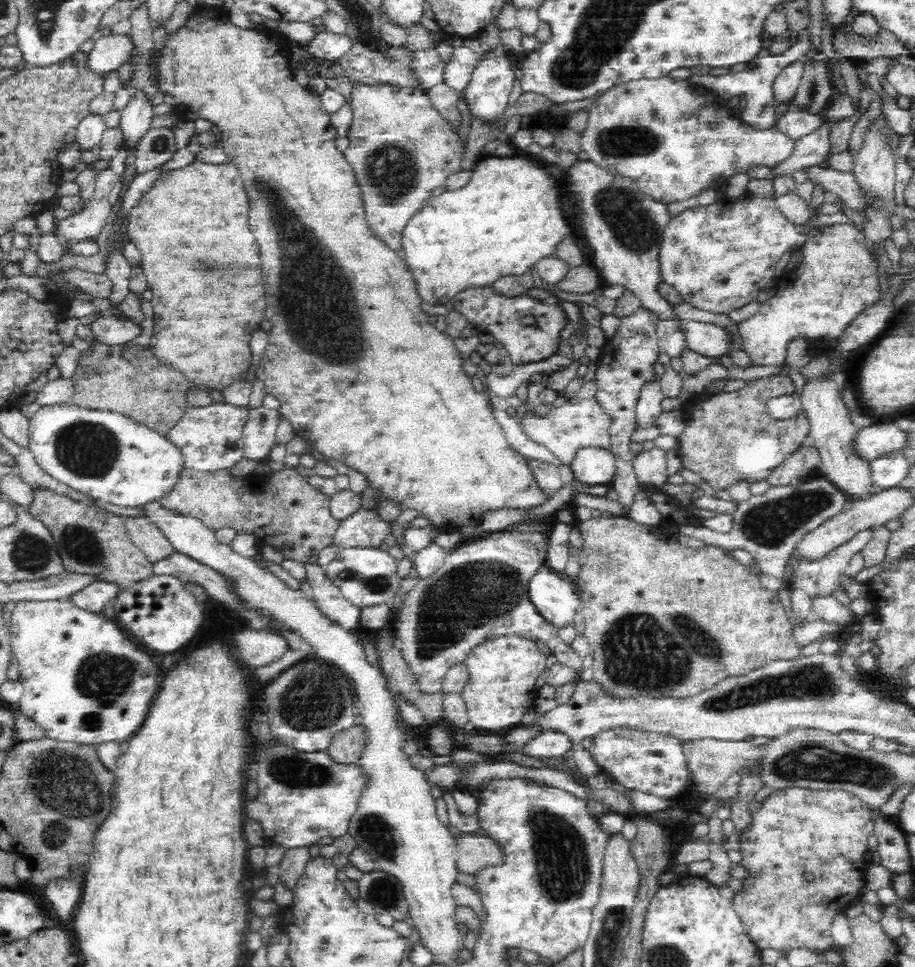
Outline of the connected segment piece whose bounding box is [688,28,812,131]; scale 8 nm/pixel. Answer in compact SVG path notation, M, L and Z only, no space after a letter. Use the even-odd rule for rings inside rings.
M808 28L794 33L790 47L782 54L771 56L770 54L762 58L756 58L753 63L747 63L746 68L741 72L728 72L721 76L713 76L709 73L706 75L689 76L688 81L697 85L702 85L708 90L713 91L722 98L731 98L734 101L743 98L746 100L746 108L737 110L740 120L750 129L756 131L767 130L773 128L777 119L775 108L773 107L772 83L775 81L776 75L780 74L786 65L792 64L794 61L804 59L804 55L812 50L812 33Z

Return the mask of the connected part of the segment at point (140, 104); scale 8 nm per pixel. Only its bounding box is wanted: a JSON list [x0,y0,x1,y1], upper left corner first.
[119,90,154,153]

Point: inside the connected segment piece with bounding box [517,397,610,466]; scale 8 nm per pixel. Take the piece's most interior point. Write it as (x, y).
(577, 423)

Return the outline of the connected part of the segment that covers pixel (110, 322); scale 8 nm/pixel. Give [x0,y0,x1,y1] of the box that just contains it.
[91,316,143,346]

